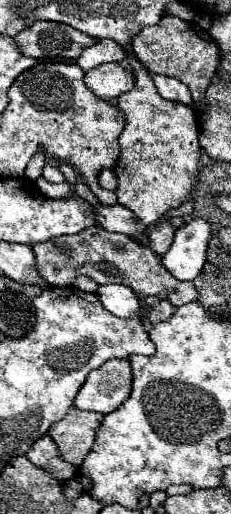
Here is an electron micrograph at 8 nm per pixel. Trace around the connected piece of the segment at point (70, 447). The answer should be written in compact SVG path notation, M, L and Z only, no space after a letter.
M71 408L63 420L53 424L49 436L57 442L61 456L75 466L81 466L83 458L95 444L95 430L101 426L103 416L97 412L85 412Z

